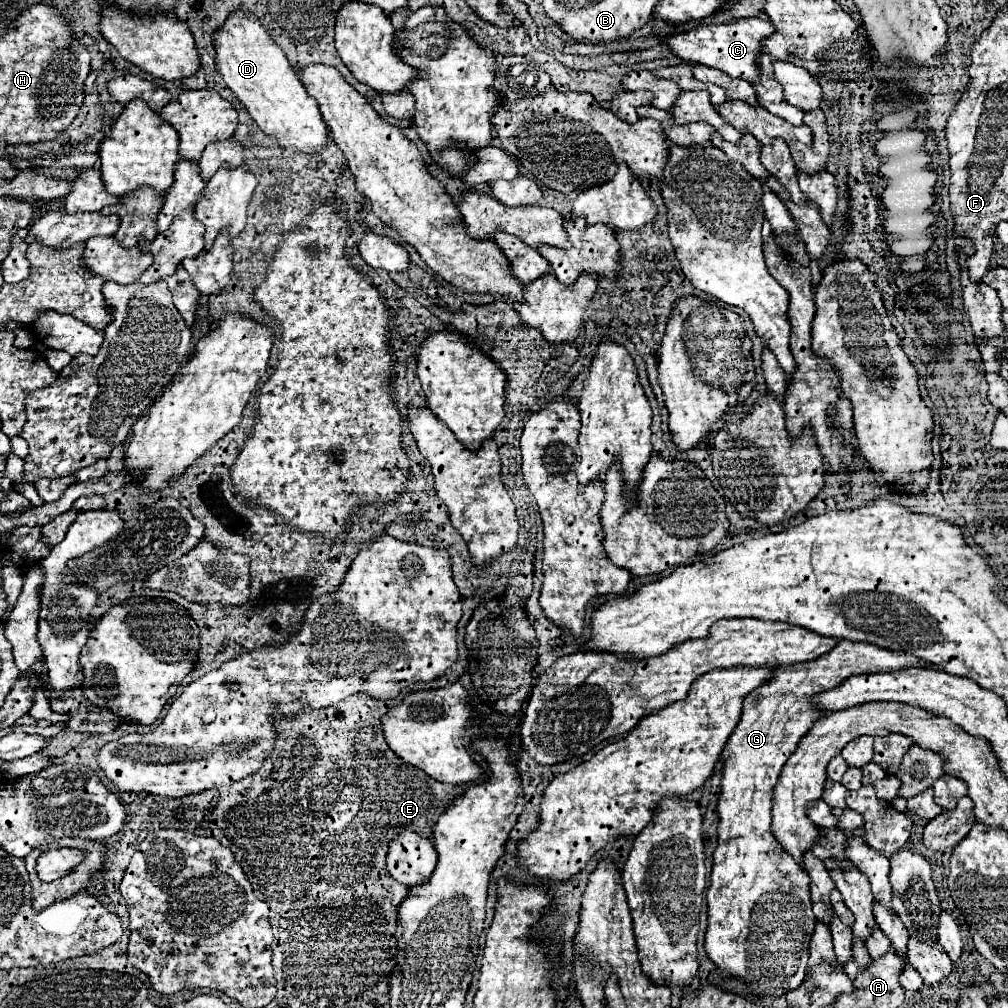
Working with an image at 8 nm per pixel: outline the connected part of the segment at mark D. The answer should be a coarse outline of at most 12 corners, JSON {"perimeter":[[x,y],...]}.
{"perimeter":[[253,15],[217,29],[217,71],[263,133],[315,153],[329,131]]}

